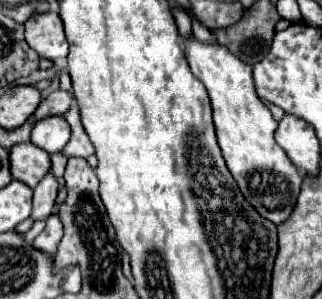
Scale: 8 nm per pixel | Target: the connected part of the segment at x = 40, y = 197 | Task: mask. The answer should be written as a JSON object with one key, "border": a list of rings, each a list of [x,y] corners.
{"border":[[[49,172],[35,188],[33,194],[33,214],[31,218],[37,220],[47,220],[51,216],[51,208],[55,204],[57,198],[57,180],[53,178],[53,174]]]}

